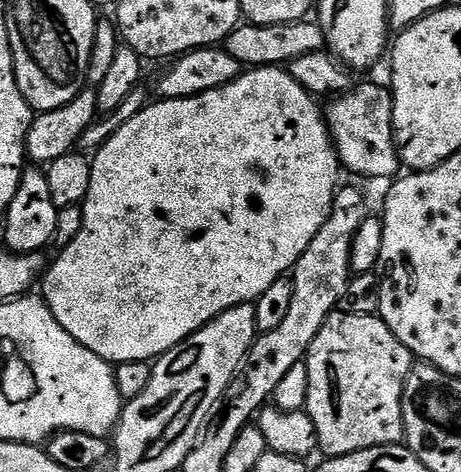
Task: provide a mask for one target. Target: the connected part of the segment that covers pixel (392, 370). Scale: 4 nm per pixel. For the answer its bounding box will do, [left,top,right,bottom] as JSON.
[304,312,412,456]

